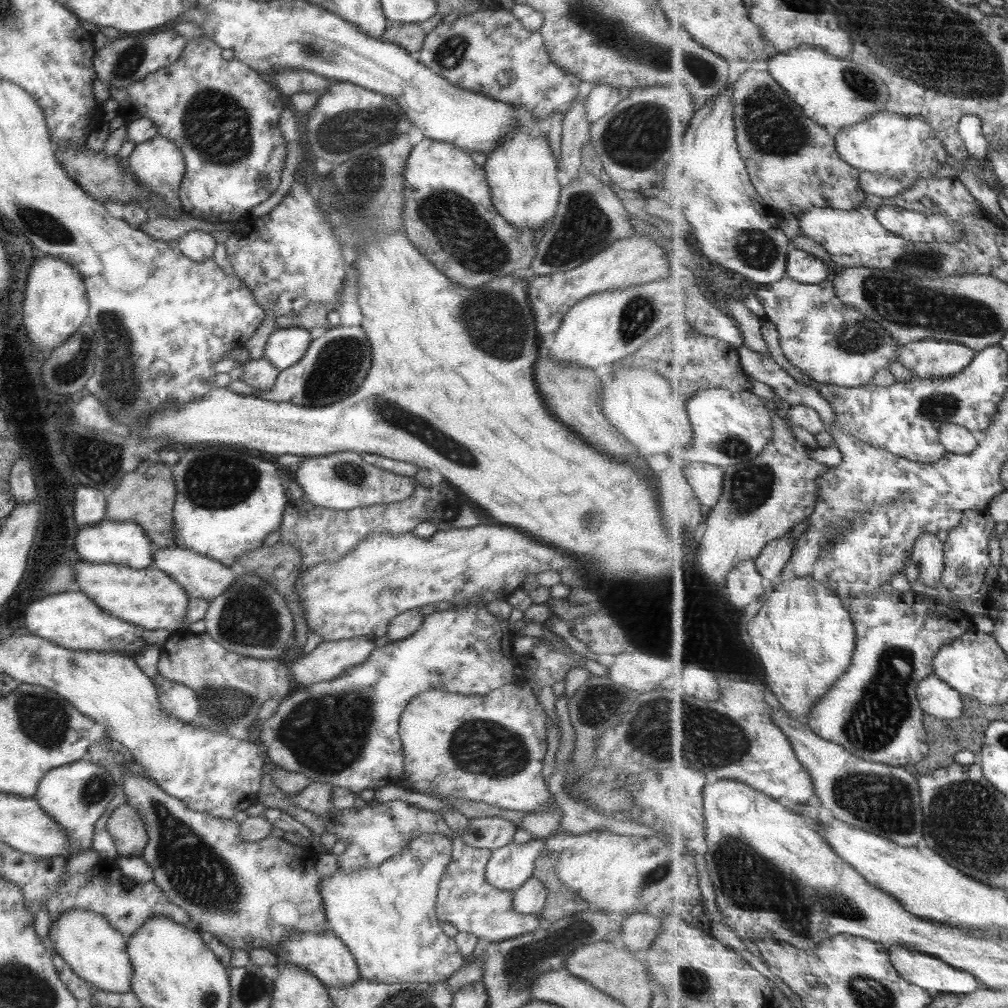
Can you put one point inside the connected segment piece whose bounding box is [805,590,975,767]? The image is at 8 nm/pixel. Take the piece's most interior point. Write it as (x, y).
(872, 711)

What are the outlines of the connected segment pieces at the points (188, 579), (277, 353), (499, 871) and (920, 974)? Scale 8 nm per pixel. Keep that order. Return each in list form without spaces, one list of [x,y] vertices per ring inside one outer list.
[[[177,546],[163,550],[154,548],[154,555],[148,567],[161,570],[161,572],[167,574],[169,578],[173,579],[173,582],[184,589],[189,599],[202,598],[210,601],[213,597],[219,596],[227,590],[236,577],[232,568],[192,550]]]
[[[297,326],[275,328],[264,344],[262,358],[278,372],[285,370],[302,358],[313,336],[314,333]]]
[[[531,839],[491,851],[484,868],[485,880],[497,890],[514,891],[531,877],[535,859],[543,848],[542,840]]]
[[[899,945],[889,946],[887,950],[901,977],[928,990],[932,996],[941,993],[971,994],[982,987],[973,974],[951,967],[944,959]]]

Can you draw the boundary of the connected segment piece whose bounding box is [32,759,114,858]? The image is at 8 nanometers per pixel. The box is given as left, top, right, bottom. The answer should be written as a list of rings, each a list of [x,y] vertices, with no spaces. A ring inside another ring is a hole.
[[[76,760],[68,765],[48,770],[36,784],[36,793],[32,796],[37,804],[49,815],[67,835],[69,853],[67,858],[91,849],[93,825],[104,812],[113,798],[114,785],[108,772],[89,760]]]

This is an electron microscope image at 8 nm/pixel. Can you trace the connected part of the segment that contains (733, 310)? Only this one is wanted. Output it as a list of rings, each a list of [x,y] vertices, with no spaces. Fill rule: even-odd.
[[[731,300],[731,302],[725,303],[724,307],[728,310],[728,315],[737,321],[745,339],[744,344],[755,352],[770,356],[767,344],[763,340],[763,334],[761,334],[761,324],[764,322],[764,317],[751,312],[745,306],[745,302],[741,300]]]

